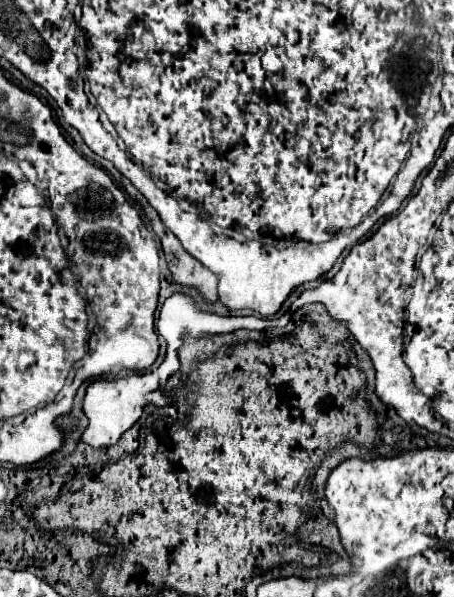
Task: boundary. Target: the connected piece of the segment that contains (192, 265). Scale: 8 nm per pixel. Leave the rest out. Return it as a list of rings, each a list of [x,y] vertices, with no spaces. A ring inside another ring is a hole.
[[[125,183],[125,191],[133,193],[131,197],[135,199],[135,203],[139,203],[143,207],[155,235],[161,237],[163,253],[165,253],[165,259],[169,263],[169,271],[171,271],[173,281],[183,285],[183,287],[197,289],[207,299],[207,303],[215,303],[217,301],[217,277],[181,247],[179,239],[161,223],[159,215],[147,203],[143,203],[139,199],[141,195],[137,195],[137,191],[135,191],[135,187],[131,183]]]

